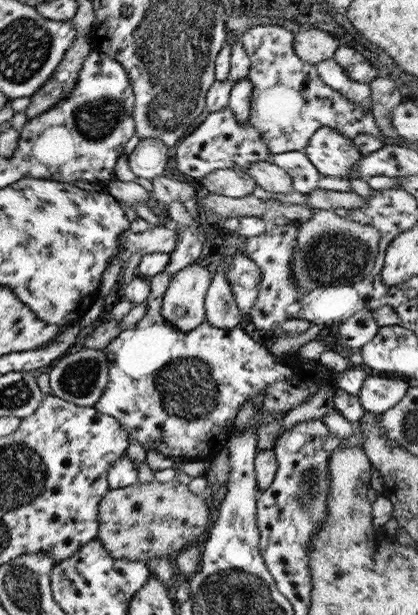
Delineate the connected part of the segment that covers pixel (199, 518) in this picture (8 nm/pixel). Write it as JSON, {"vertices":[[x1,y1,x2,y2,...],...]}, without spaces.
{"vertices":[[177,480,166,483,135,482,104,492,97,504,96,539,111,558,151,560,173,558,177,552,203,536,213,521,213,507]]}

